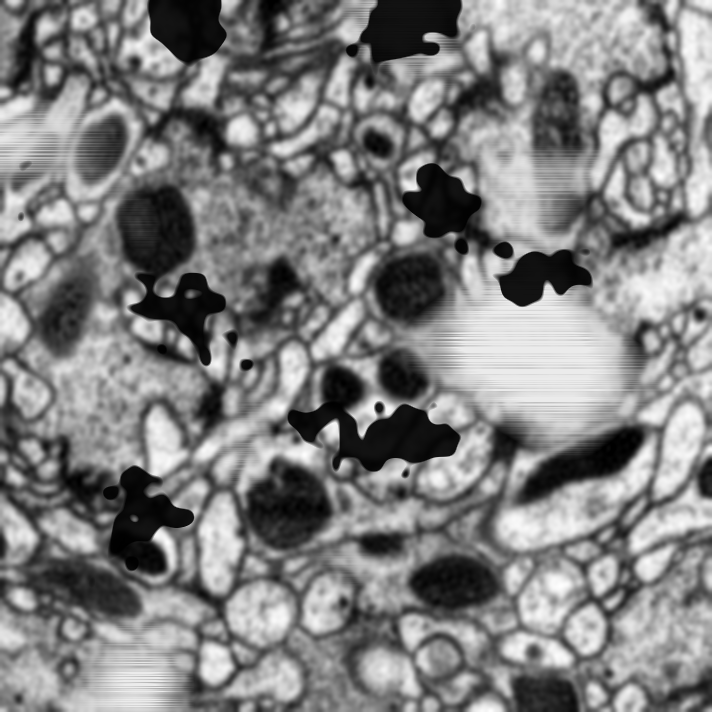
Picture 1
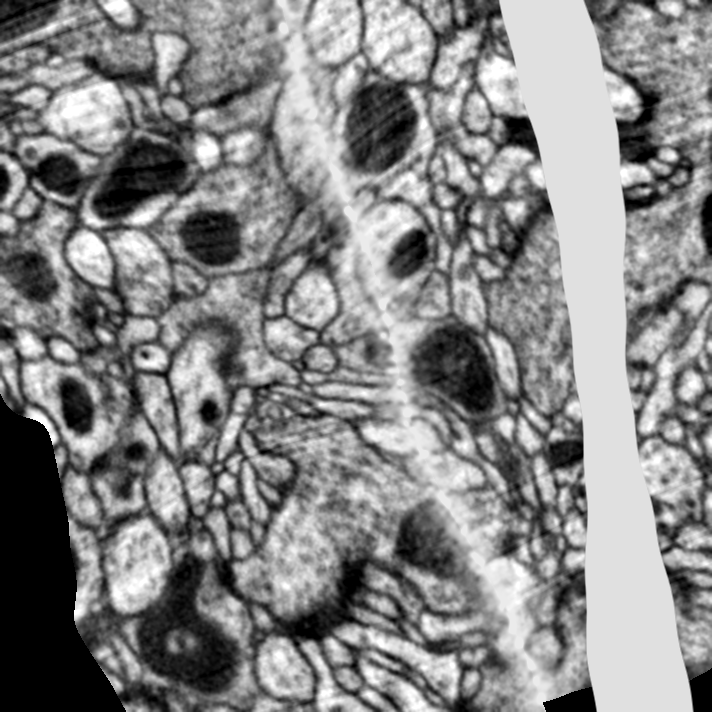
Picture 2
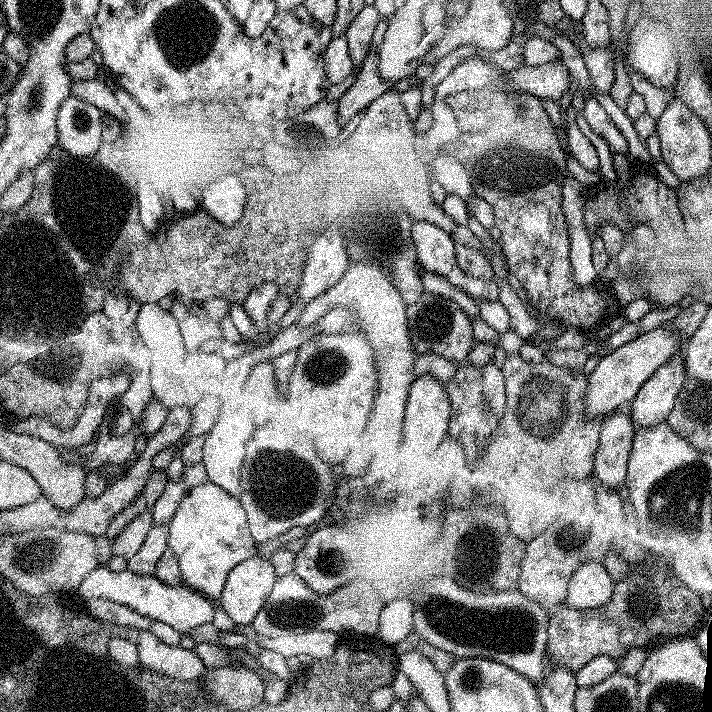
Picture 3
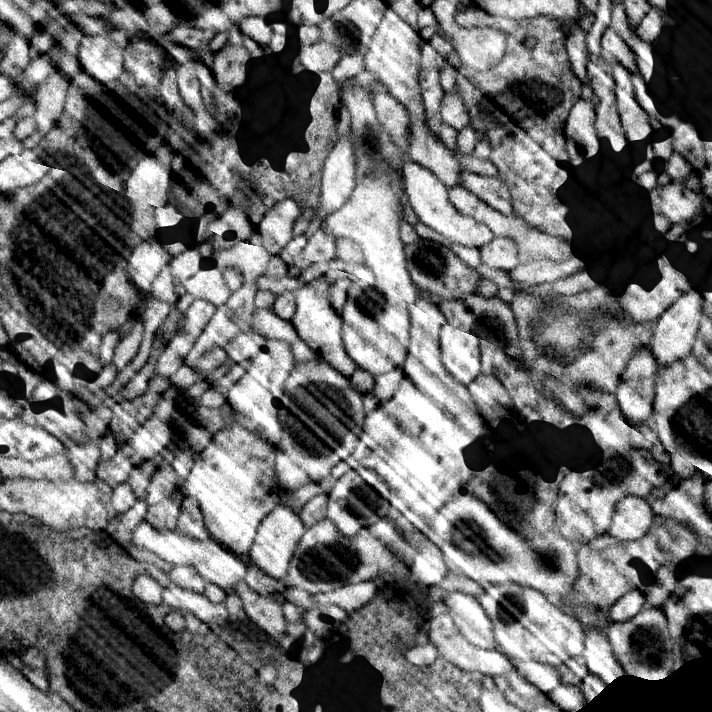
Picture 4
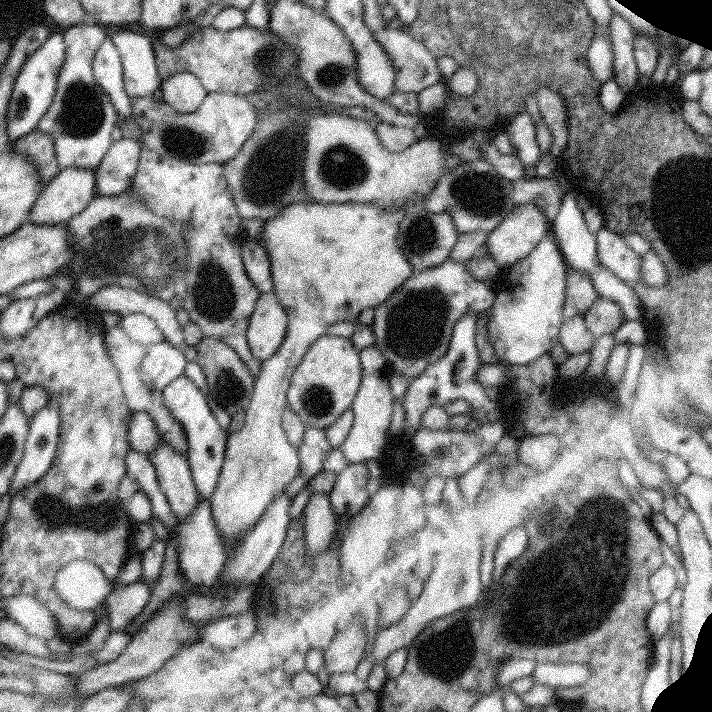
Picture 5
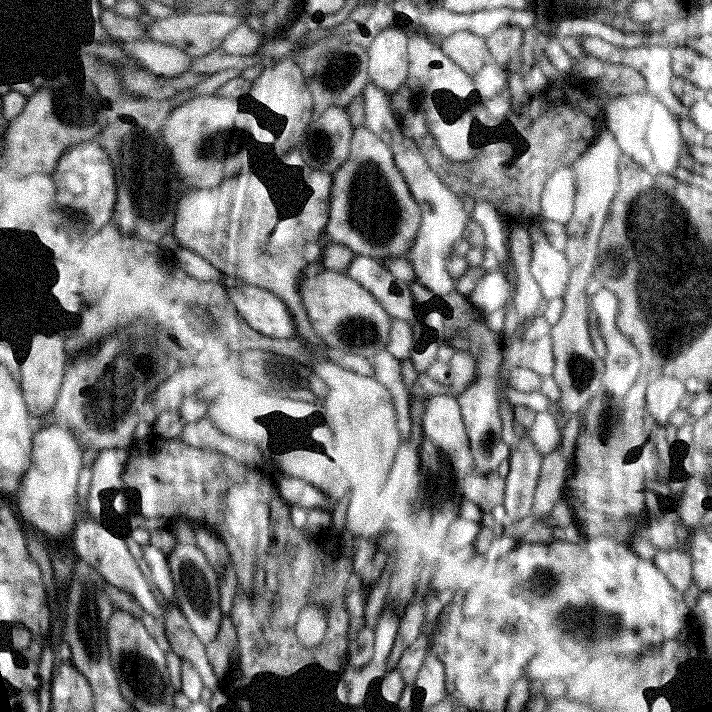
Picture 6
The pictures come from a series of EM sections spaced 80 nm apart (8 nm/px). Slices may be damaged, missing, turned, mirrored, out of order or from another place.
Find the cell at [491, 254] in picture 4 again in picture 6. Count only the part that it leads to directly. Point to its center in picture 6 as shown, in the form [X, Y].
[237, 412]

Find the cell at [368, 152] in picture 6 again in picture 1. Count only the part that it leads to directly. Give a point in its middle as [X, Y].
[291, 505]

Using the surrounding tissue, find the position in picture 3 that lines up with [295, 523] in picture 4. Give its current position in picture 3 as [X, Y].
[266, 576]

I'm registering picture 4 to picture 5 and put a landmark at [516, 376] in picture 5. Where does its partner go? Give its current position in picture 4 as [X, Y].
[210, 429]

